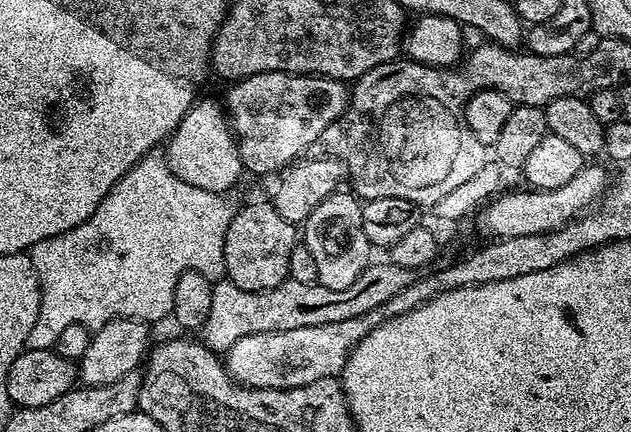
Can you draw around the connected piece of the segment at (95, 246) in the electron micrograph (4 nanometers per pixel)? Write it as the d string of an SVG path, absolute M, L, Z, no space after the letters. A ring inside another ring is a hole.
M156 150L147 152L142 156L125 175L101 198L101 206L93 210L93 214L81 226L73 226L73 230L65 230L65 234L57 234L53 238L45 238L37 242L29 249L29 255L33 266L39 275L39 293L41 294L41 306L37 310L37 322L33 322L33 330L29 330L29 338L26 342L27 348L49 348L54 349L57 342L57 334L65 330L65 326L80 324L92 330L105 326L111 320L116 320L122 316L128 316L134 320L154 320L168 319L173 310L173 290L177 290L177 278L186 272L196 272L205 274L212 282L218 281L225 273L225 234L229 230L229 222L235 217L236 205L231 205L227 198L220 193L209 190L197 190L197 186L189 186L189 182L181 182L173 170L169 170L164 153Z

